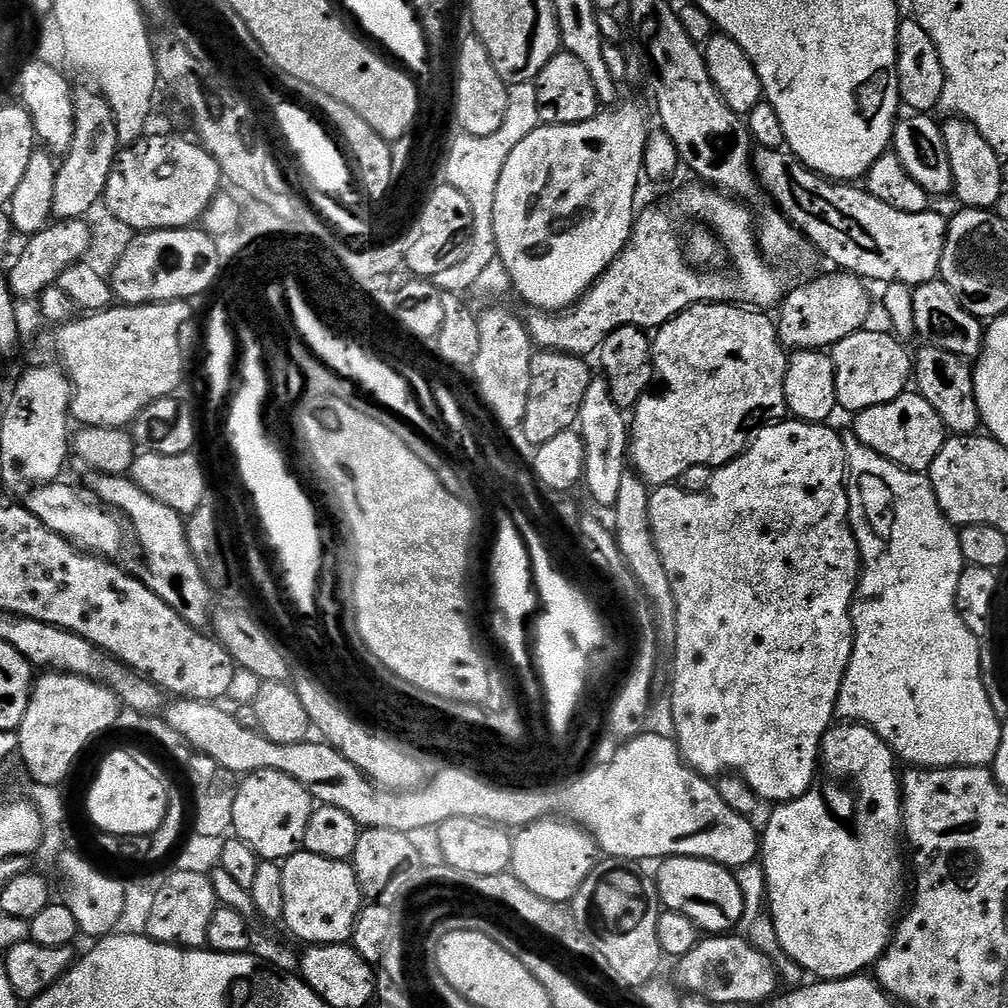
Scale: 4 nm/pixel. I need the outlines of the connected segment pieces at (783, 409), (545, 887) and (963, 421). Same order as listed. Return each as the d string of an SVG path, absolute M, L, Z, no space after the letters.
M695 304L693 308L687 308L682 314L678 314L670 322L655 329L652 340L652 370L654 373L654 387L644 393L644 397L635 406L630 416L630 464L637 476L641 476L645 484L653 489L663 488L666 484L676 484L680 476L690 466L706 466L710 469L721 468L735 460L750 443L750 437L754 430L769 422L779 422L785 419L788 412L788 403L784 393L786 382L786 370L788 369L789 353L780 336L776 332L776 322L771 315L760 310L753 310L748 306L737 306L734 304Z
M558 818L539 820L519 829L513 837L511 873L528 890L555 904L569 903L576 896L590 870L598 863L600 851L589 833L579 825Z
M925 343L924 348L920 348L914 352L914 388L920 393L922 398L926 398L926 402L930 402L930 406L934 406L934 410L938 410L938 414L942 418L945 429L949 433L957 436L971 436L979 433L982 428L980 411L976 405L976 377L974 368L965 357L954 354L950 350L942 350L942 346L934 346Z

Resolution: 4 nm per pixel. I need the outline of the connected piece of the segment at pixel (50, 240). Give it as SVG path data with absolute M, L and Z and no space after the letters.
M56 220L43 228L38 234L27 237L24 249L16 260L16 265L10 268L12 293L21 301L37 298L53 287L56 279L66 270L66 266L85 259L91 246L92 229L84 220Z

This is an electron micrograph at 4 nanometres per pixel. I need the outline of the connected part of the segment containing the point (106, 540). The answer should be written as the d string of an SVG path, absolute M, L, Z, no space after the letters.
M65 482L41 484L25 491L22 503L41 520L47 528L54 530L62 538L76 545L77 548L99 554L105 558L116 558L130 540L130 532L119 512L103 504L95 491L79 492Z

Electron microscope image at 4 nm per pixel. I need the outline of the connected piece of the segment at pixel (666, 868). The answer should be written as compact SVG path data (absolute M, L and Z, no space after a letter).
M666 856L659 861L660 868L654 883L660 893L661 905L667 911L686 914L704 934L728 934L744 916L744 892L736 881L737 873L702 858Z

